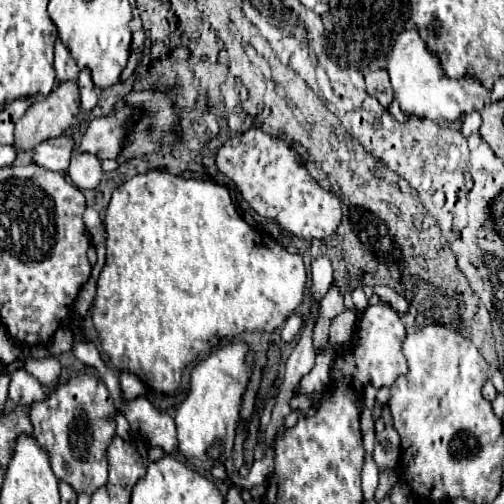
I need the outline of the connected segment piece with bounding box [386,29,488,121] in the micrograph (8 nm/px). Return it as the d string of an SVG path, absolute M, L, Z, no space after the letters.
M404 29L396 37L394 47L388 55L386 69L390 75L392 89L394 89L394 99L398 101L404 115L426 117L430 121L440 121L440 119L456 121L462 115L472 113L474 109L480 111L488 95L488 91L472 79L460 79L460 81L446 79L436 57L432 57L428 49L424 49L424 43L420 41L416 29Z

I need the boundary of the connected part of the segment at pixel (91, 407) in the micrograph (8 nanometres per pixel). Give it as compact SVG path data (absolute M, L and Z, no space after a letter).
M74 375L52 389L44 401L30 405L34 435L50 453L54 475L78 495L92 495L108 481L108 445L116 435L116 407L106 385L96 375Z

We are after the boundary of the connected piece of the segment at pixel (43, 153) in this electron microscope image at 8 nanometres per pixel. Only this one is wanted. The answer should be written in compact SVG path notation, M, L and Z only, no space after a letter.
M68 137L46 139L34 147L32 163L46 167L50 171L66 171L70 153L72 153L72 145L74 145L74 141Z

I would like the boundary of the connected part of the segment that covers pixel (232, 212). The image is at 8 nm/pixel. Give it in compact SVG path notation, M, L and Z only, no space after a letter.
M148 171L142 175L132 177L130 181L122 183L110 199L110 205L106 209L106 219L104 219L104 227L106 227L106 265L100 273L98 279L98 291L96 291L96 299L94 299L94 311L92 311L92 319L94 319L94 327L98 331L100 343L104 353L108 355L108 361L114 369L124 369L130 371L134 375L138 375L138 379L144 385L150 385L154 391L160 393L174 393L182 381L182 373L184 369L204 351L210 351L212 345L220 339L220 337L230 337L230 335L222 335L226 333L226 329L232 329L232 335L240 335L244 331L274 331L278 327L284 325L284 321L288 319L288 315L302 303L304 297L304 287L306 287L306 269L302 263L302 257L298 253L288 253L276 239L272 239L266 233L258 233L254 231L238 213L236 207L230 199L230 193L224 185L218 185L214 181L196 181L196 179L182 179L176 175L170 175L166 171Z

